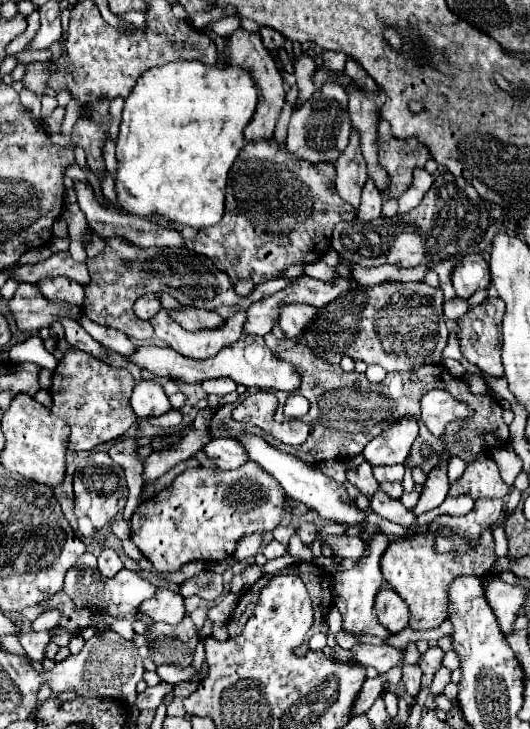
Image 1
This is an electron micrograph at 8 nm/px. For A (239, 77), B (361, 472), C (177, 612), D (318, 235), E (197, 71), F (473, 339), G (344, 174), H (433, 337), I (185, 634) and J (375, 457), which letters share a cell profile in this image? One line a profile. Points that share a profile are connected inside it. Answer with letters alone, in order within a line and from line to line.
A E
B
C
D
F
G
H
I
J

